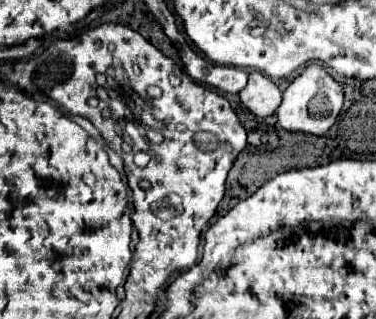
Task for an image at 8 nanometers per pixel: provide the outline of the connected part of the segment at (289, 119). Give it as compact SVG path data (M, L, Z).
M310 65L284 91L282 105L276 111L278 123L286 131L324 135L334 125L334 121L336 121L336 117L338 117L338 113L342 109L342 101L344 101L342 87L326 73L326 69L320 67L320 65Z

